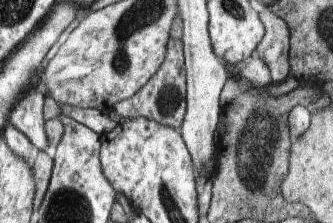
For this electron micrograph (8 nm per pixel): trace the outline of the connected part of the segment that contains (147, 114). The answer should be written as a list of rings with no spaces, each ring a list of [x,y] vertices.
[[[170,38],[168,40],[168,46],[166,46],[166,58],[164,58],[164,62],[160,64],[160,68],[156,70],[156,74],[144,84],[143,89],[141,89],[139,93],[115,105],[111,115],[118,121],[144,116],[144,118],[150,118],[150,120],[160,122],[160,124],[164,124],[164,126],[180,129],[187,108],[186,80],[183,42],[182,40]]]

